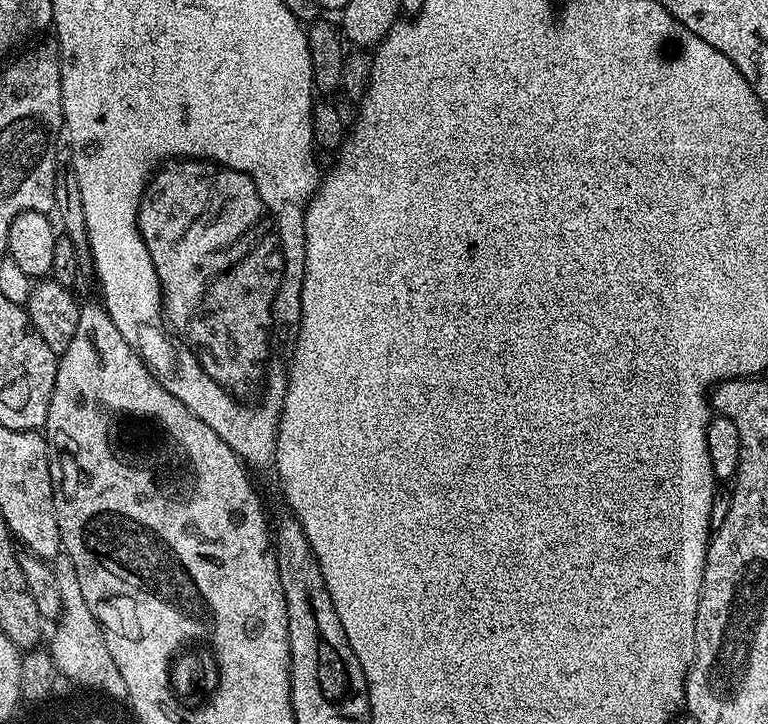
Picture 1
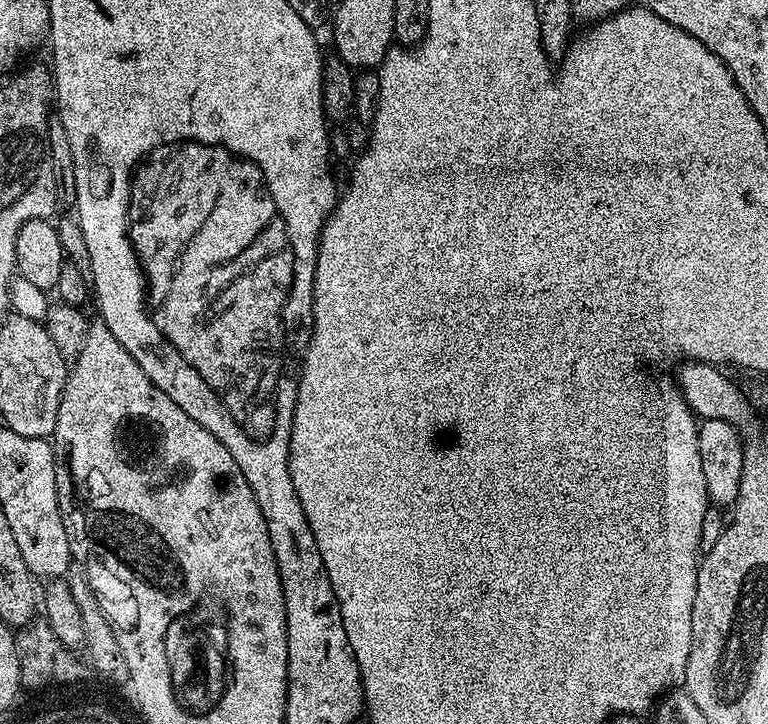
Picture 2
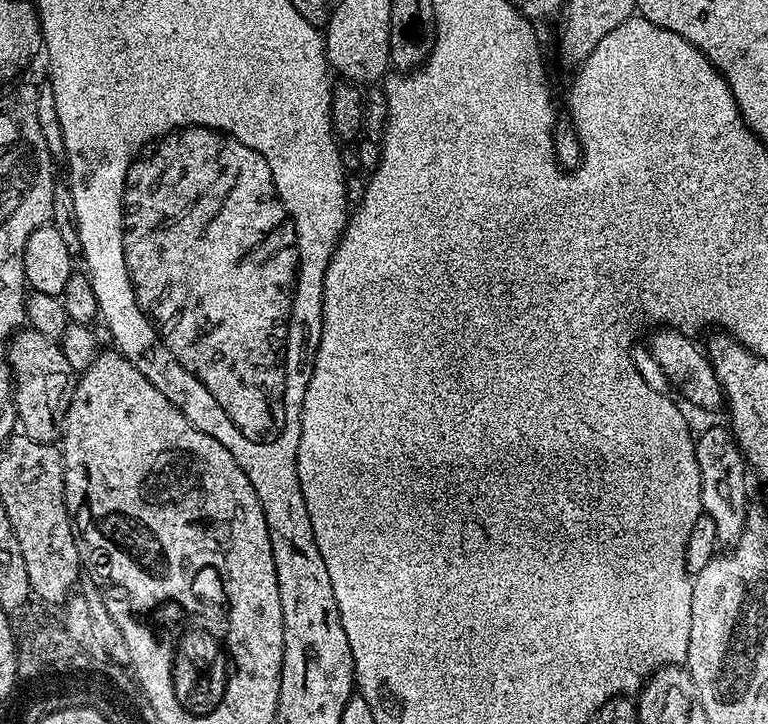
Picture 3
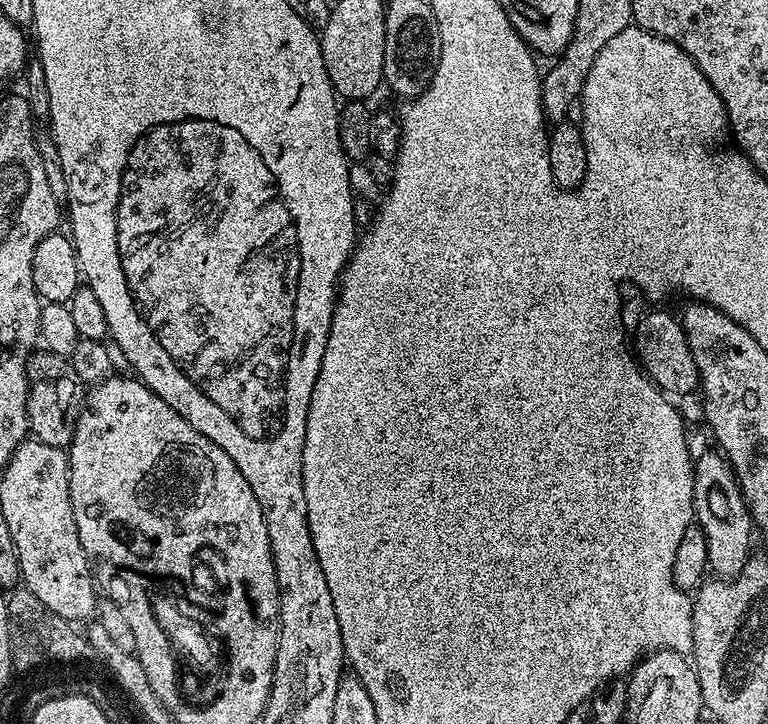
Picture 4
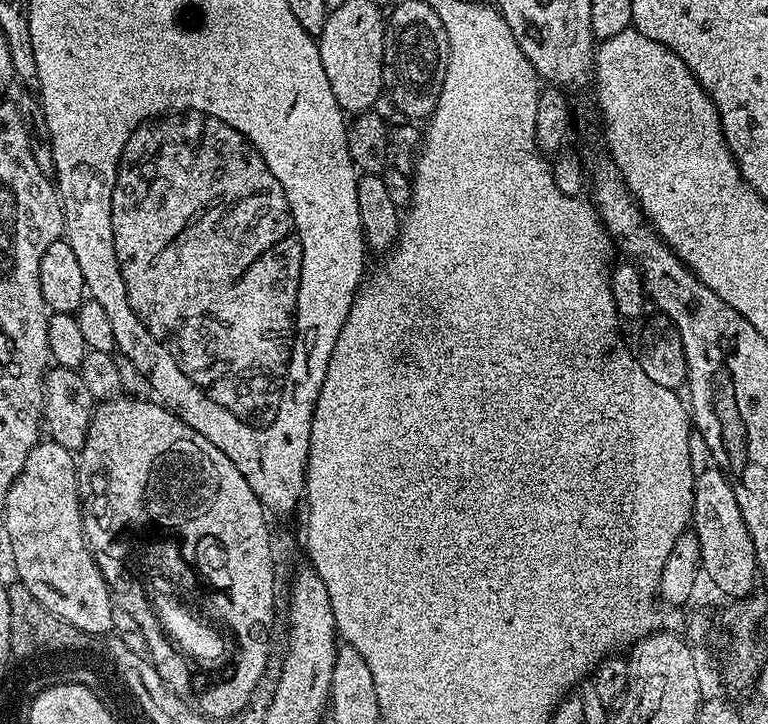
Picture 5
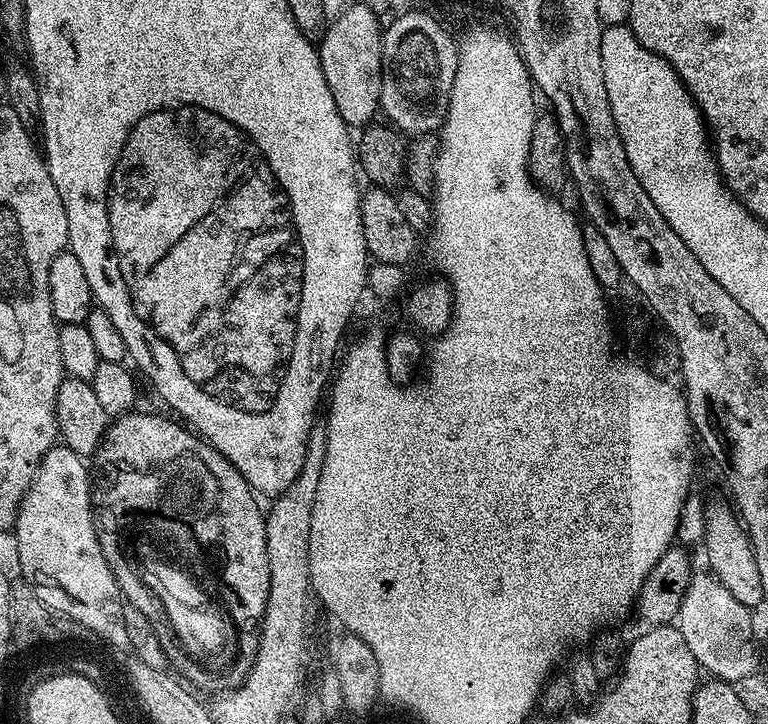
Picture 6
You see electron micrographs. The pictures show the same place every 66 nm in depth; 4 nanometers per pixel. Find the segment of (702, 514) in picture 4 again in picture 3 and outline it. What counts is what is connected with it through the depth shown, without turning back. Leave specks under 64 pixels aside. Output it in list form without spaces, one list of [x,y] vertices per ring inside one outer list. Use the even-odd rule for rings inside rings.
[[[727,425],[712,426],[701,435],[699,433],[695,441],[702,510],[710,514],[714,520],[714,526],[718,531],[717,541],[731,546],[744,532],[745,522],[748,519],[748,513],[746,513],[747,461]]]

